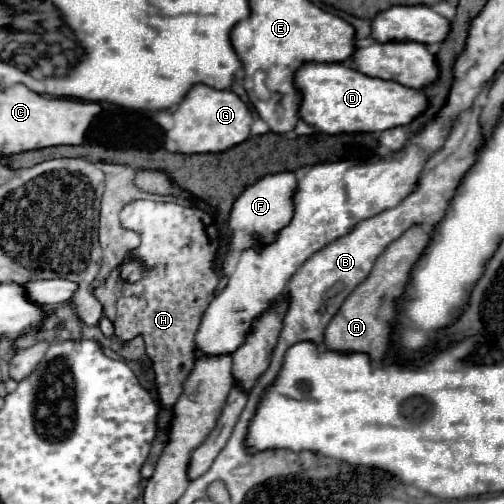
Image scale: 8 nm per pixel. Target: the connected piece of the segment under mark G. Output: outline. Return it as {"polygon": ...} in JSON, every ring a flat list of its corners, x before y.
{"polygon":[[196,84,176,108,172,118,174,128,168,132,168,138,172,138,184,154,224,152,226,148,250,138,252,112,232,90,216,90,206,84]]}

